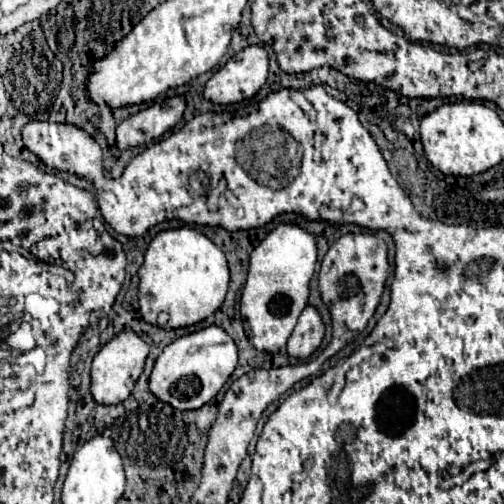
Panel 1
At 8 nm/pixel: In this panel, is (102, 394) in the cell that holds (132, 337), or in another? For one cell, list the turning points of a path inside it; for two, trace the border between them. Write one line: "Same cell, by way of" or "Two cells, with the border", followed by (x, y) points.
Same cell, by way of (126, 357), (112, 369)

